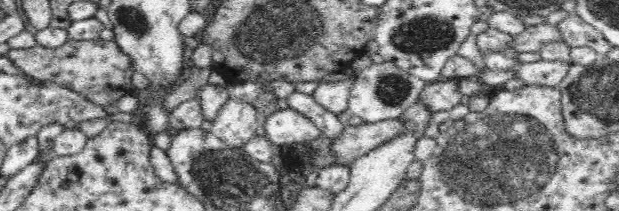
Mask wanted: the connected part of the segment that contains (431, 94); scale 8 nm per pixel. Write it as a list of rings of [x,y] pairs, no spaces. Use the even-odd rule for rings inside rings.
[[[440,80],[428,83],[420,95],[420,104],[424,104],[430,111],[444,111],[446,114],[451,109],[461,104],[462,93],[458,80]]]

